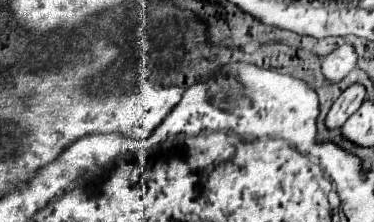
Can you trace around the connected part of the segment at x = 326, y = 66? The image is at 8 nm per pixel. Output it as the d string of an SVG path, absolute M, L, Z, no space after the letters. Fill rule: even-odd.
M341 45L333 53L321 59L323 75L329 83L341 81L351 69L355 69L355 65L357 65L357 55L351 45Z

